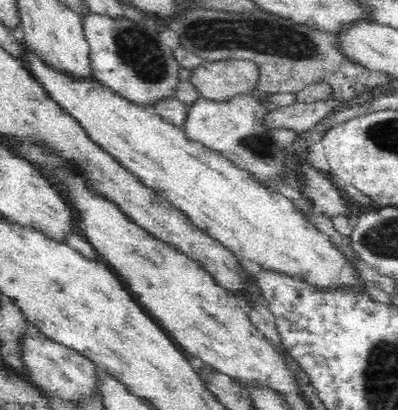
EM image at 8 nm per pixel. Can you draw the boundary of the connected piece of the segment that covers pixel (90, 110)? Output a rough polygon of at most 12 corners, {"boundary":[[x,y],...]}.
{"boundary":[[35,56],[89,138],[240,259],[319,290],[360,269],[287,196],[151,106]]}

